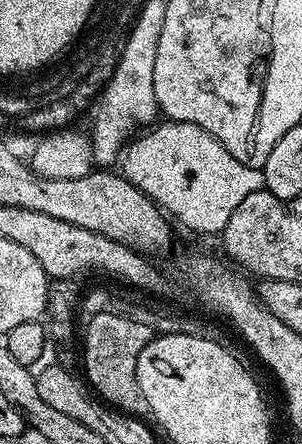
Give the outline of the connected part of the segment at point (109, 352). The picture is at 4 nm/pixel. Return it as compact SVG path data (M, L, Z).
M100 313L84 327L84 332L86 340L80 343L80 363L81 366L86 366L84 379L89 390L101 402L121 414L131 417L142 417L142 414L145 416L150 406L140 393L140 385L136 381L136 361L140 361L140 353L144 353L144 345L148 345L152 337L148 327L130 321L126 315Z

